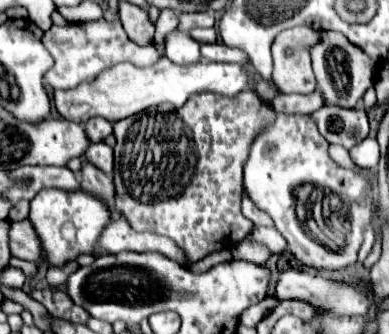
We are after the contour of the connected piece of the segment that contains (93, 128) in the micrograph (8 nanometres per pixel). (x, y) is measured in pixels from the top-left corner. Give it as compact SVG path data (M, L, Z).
M89 118L87 122L83 122L83 128L89 142L103 142L103 138L113 132L113 124L105 118Z

